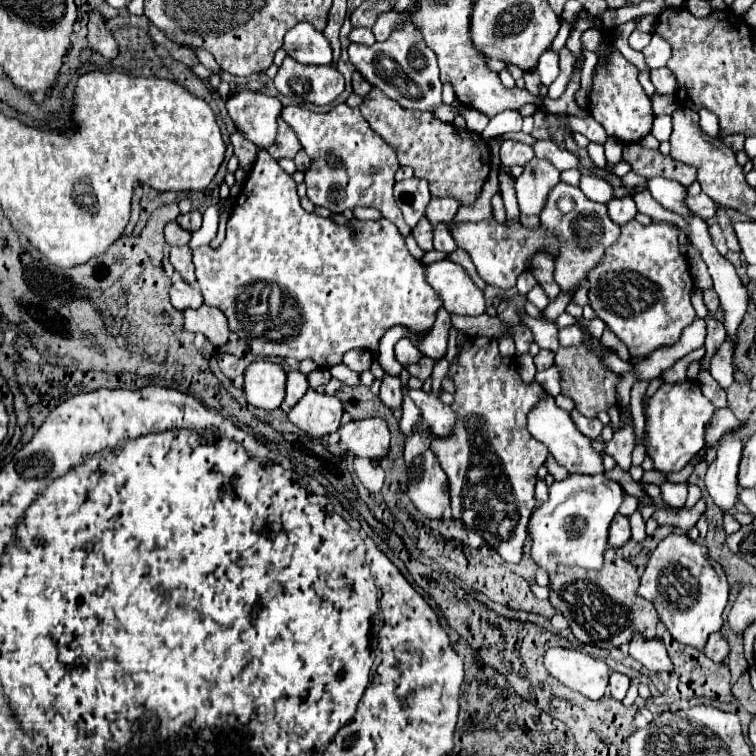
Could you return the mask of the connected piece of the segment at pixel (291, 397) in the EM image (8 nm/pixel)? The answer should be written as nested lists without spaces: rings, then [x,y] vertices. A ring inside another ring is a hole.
[[[288,372],[288,382],[286,382],[286,404],[294,406],[298,400],[306,394],[308,390],[308,376],[302,372]]]

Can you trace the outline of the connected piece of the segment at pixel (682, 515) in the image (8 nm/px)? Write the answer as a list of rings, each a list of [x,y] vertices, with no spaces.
[[[700,498],[700,502],[694,508],[680,508],[680,510],[656,510],[652,514],[652,518],[664,526],[670,524],[674,528],[682,528],[682,530],[690,530],[692,526],[696,526],[696,522],[700,520],[700,516],[706,512],[706,500]]]

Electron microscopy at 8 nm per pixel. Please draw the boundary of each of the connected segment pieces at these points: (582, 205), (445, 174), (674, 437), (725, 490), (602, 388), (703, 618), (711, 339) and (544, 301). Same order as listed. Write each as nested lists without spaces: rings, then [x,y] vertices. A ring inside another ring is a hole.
[[[558,182],[544,204],[544,212],[540,212],[540,222],[558,238],[560,242],[560,256],[556,258],[556,270],[554,270],[554,279],[559,284],[562,292],[576,291],[582,280],[588,278],[588,272],[600,262],[600,258],[604,256],[606,248],[610,244],[616,242],[616,238],[620,236],[620,226],[614,224],[606,212],[604,204],[596,204],[592,200],[588,200],[578,186],[570,186],[564,182]],[[560,196],[570,196],[574,198],[574,210],[568,214],[562,214],[556,206],[556,200]]]
[[[372,88],[368,96],[364,96],[360,112],[370,128],[396,150],[398,162],[402,166],[410,166],[416,178],[428,180],[432,196],[452,196],[464,206],[476,200],[490,172],[492,158],[488,140],[484,140],[480,134],[472,134],[466,128],[456,128],[454,124],[442,122],[432,112],[402,108],[378,88]]]
[[[684,380],[680,384],[662,384],[646,404],[646,454],[654,462],[654,470],[664,474],[680,472],[690,458],[704,448],[704,426],[714,414],[714,406],[702,396],[700,384]]]
[[[730,430],[718,440],[718,454],[716,460],[708,466],[708,474],[704,478],[706,488],[712,500],[722,508],[728,510],[738,500],[738,464],[742,456],[742,438]]]
[[[560,348],[556,352],[556,366],[562,370],[562,394],[570,396],[576,404],[576,410],[588,418],[594,418],[600,410],[606,410],[610,404],[616,404],[616,382],[618,376],[608,372],[602,362],[588,352],[588,348]]]
[[[670,534],[652,552],[636,594],[654,604],[674,640],[704,650],[708,636],[722,628],[728,582],[722,566],[708,556],[704,544],[690,540],[686,534]]]
[[[706,316],[706,328],[708,328],[708,338],[706,338],[706,356],[704,356],[702,364],[708,368],[710,358],[712,358],[712,354],[716,352],[716,348],[722,344],[726,332],[724,332],[724,326],[722,326],[720,322],[712,320],[710,316]]]
[[[539,284],[534,287],[534,290],[530,290],[530,292],[528,292],[528,296],[526,296],[526,298],[528,298],[528,300],[541,311],[544,310],[549,303],[548,297]]]

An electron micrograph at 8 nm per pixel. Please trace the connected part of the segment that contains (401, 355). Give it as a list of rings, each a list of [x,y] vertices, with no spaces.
[[[408,338],[398,340],[394,352],[396,352],[396,360],[398,360],[400,364],[414,364],[414,362],[418,362],[420,356],[422,356],[422,354],[418,352],[418,348],[416,348]]]

